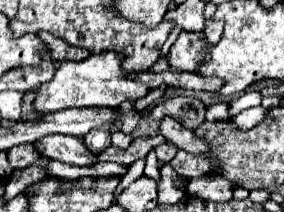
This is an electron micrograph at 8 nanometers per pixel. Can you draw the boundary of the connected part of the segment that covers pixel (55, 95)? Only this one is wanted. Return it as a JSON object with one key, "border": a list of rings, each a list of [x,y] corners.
{"border":[[[99,53],[89,55],[83,61],[63,61],[55,71],[53,79],[41,83],[35,89],[35,109],[45,115],[51,111],[61,111],[67,107],[119,107],[123,99],[139,99],[145,97],[149,87],[141,87],[141,81],[127,77],[121,69],[115,53]]]}

